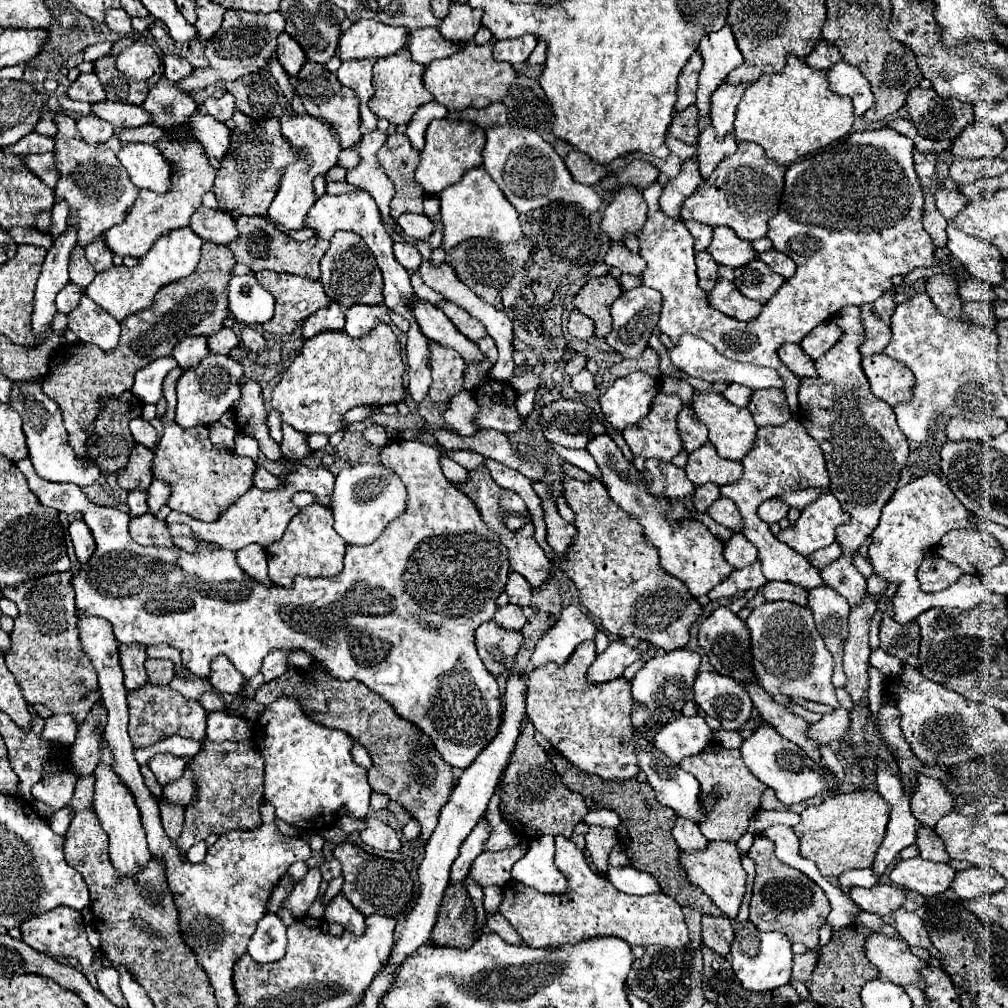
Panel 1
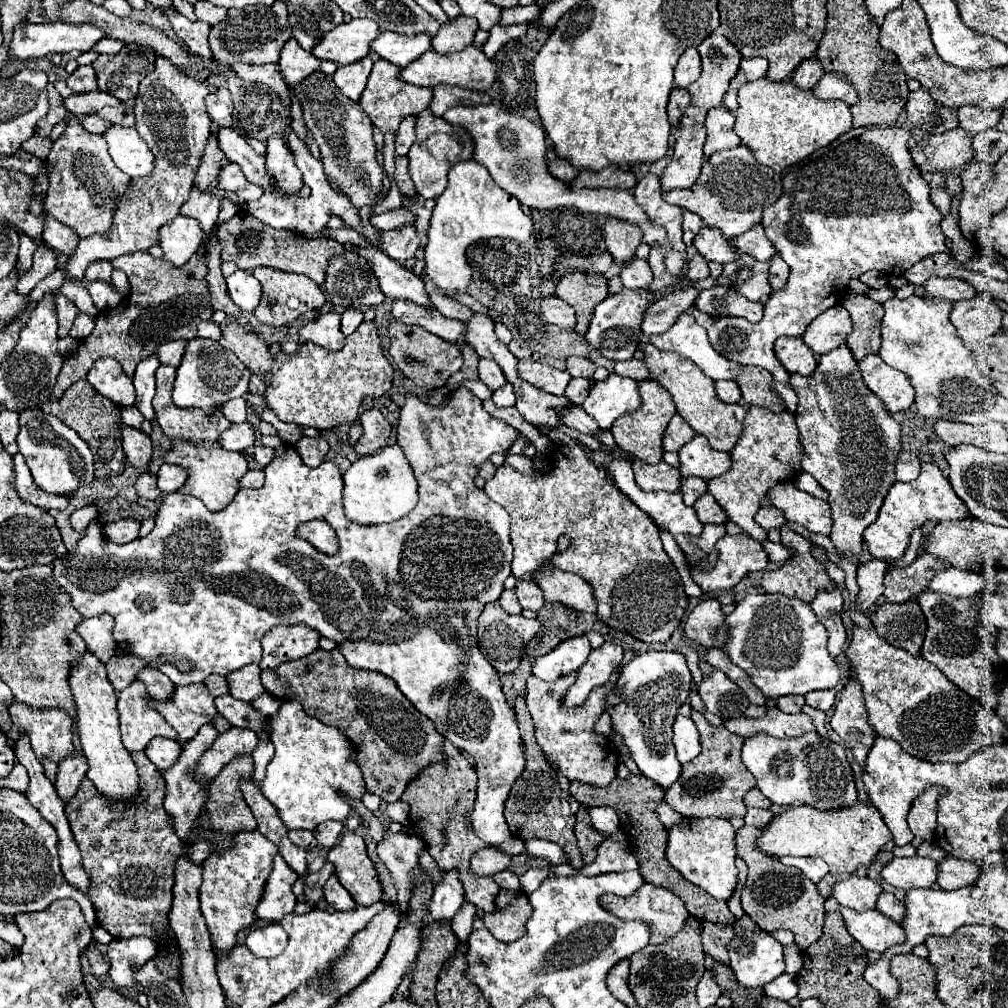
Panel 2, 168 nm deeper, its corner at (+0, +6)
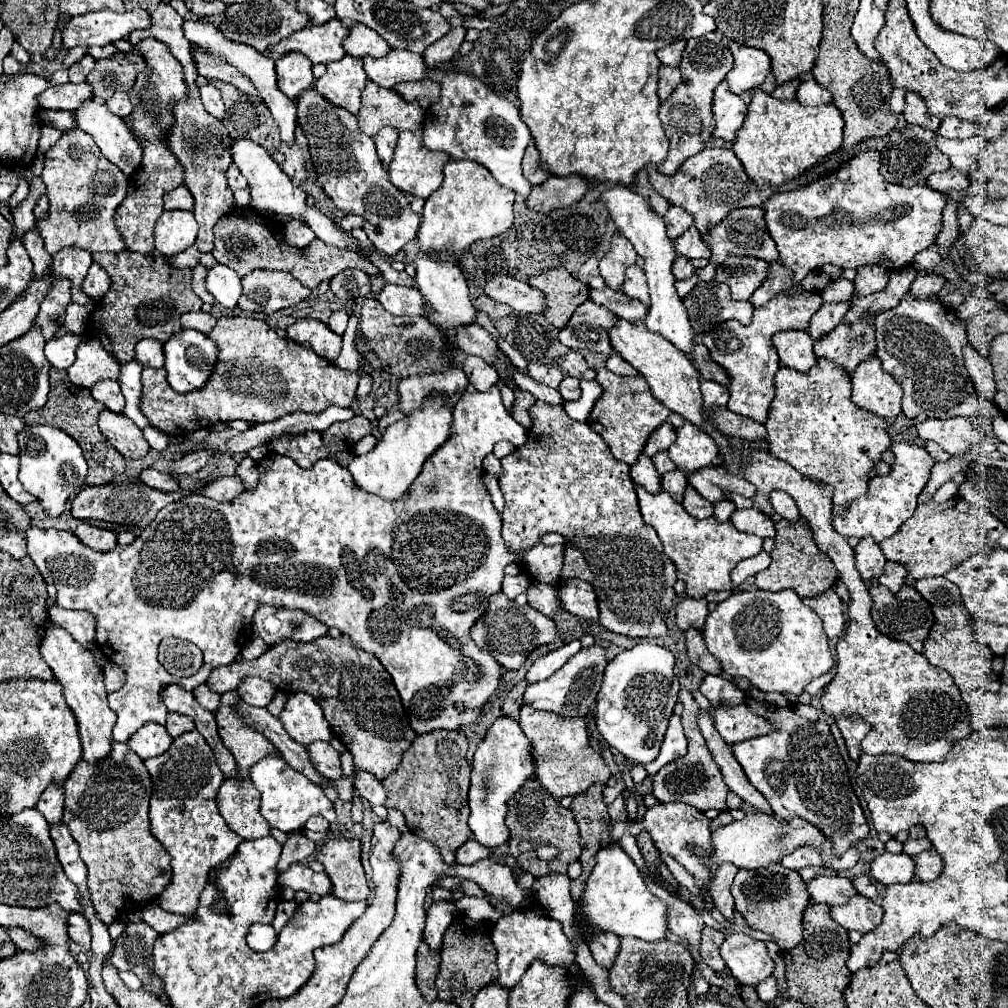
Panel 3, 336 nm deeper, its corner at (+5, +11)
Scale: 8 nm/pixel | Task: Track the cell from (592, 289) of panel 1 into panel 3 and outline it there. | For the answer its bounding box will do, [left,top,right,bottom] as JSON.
[528,267,590,329]

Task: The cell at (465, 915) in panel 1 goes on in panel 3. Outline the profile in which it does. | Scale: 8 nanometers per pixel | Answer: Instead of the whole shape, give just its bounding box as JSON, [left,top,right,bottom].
[416,939,440,1001]

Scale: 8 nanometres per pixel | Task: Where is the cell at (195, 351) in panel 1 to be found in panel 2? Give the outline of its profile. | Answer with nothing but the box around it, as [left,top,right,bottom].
[155,340,185,368]

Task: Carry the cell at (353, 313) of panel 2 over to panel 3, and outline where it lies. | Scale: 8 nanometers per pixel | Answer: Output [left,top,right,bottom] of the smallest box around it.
[328,309,348,335]

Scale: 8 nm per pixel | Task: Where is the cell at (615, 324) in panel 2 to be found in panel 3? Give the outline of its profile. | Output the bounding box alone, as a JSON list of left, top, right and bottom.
[558,299,618,355]

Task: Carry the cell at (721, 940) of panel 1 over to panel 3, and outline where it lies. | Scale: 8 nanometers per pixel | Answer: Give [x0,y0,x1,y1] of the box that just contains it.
[700,927,726,971]

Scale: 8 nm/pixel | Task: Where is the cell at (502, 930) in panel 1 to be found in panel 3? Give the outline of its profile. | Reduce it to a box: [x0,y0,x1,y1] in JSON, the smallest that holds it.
[382,731,472,867]

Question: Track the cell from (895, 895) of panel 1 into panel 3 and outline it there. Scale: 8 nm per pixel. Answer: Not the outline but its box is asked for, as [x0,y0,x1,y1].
[808,875,858,907]

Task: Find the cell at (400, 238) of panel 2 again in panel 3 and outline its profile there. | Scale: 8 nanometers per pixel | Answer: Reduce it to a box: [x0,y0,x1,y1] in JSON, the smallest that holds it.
[296,87,420,257]

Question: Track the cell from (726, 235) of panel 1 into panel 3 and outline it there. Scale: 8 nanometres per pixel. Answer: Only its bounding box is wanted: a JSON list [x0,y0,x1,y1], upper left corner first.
[676,225,710,259]

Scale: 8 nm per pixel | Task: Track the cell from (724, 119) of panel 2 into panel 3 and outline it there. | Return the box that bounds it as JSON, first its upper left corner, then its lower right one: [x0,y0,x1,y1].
[712,81,746,143]

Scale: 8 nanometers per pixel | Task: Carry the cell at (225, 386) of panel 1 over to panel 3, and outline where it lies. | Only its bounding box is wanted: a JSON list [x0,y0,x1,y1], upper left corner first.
[164,329,218,393]

